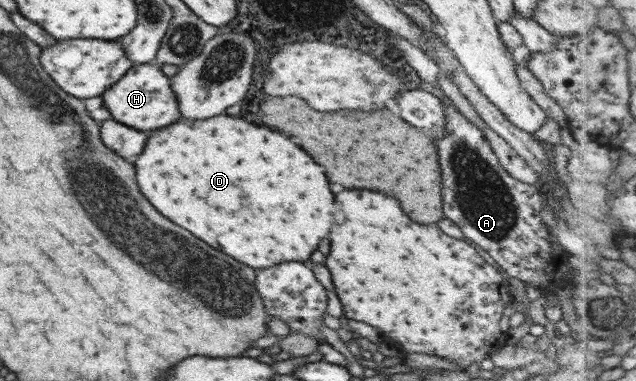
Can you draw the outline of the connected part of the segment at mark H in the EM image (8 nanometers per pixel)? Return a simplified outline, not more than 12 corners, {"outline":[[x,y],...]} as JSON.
{"outline":[[161,64],[134,65],[102,94],[114,120],[158,130],[180,118]]}

